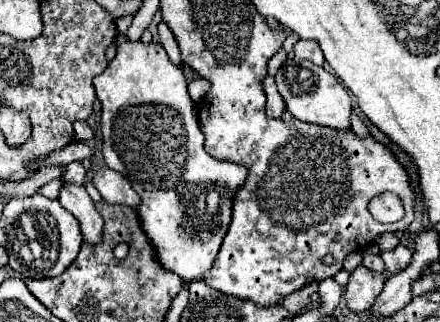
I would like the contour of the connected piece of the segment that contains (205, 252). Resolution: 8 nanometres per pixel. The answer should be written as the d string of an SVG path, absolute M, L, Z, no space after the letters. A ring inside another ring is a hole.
M125 42L125 44L121 44L121 46L117 48L117 56L109 62L109 66L107 66L99 76L93 78L93 84L95 84L97 98L99 98L101 108L103 108L103 114L101 114L101 130L103 130L103 156L105 156L105 162L107 162L109 168L121 172L121 174L131 182L131 186L137 190L137 194L143 198L143 206L139 206L139 212L137 212L137 214L139 214L139 218L141 218L141 222L143 222L143 230L147 230L149 242L157 248L157 258L159 258L159 262L161 262L167 270L179 274L185 282L203 278L205 272L211 270L211 266L213 266L213 262L215 262L215 258L217 258L217 252L219 252L219 248L221 248L223 236L225 236L225 232L227 232L227 228L229 228L229 222L231 222L231 200L233 200L235 190L245 182L247 168L235 166L235 164L231 164L231 162L219 162L219 160L211 158L211 156L205 152L205 148L203 148L203 140L205 140L205 138L203 138L203 132L201 132L201 128L199 128L199 124L197 124L197 118L195 118L193 100L189 98L189 92L187 92L185 74L183 74L183 70L181 70L179 66L175 66L175 64L169 60L169 56L167 56L167 52L163 50L161 44L155 44L155 42L151 42L151 44L145 44L145 42ZM209 192L217 192L217 194L219 194L219 202L217 202L217 212L215 212L215 214L209 214L209 212L207 212L207 206L205 206L205 200L207 200Z

